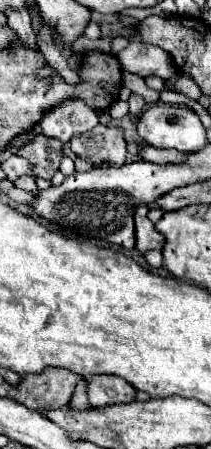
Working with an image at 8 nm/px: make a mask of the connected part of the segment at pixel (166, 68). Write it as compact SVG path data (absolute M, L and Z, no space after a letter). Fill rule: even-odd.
M141 40L129 42L129 46L117 54L117 60L123 70L129 70L143 78L155 74L155 76L161 76L163 80L167 80L177 72L175 62L163 48L157 48L153 44L141 42Z

